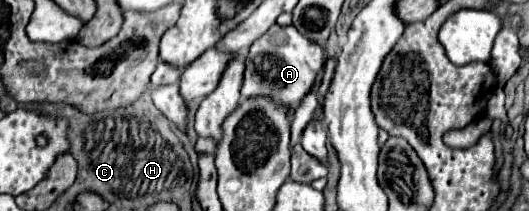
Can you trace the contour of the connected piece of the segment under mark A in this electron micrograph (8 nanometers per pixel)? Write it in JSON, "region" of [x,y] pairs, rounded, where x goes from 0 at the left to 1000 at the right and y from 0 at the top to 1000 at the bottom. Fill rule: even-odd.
{"region":[[[520,109],[474,213],[463,308],[467,327],[456,450],[459,460],[512,450],[527,488],[543,488],[546,536],[554,545],[569,460],[588,422],[588,403],[595,393],[599,355],[611,327],[611,232],[599,204],[573,175],[554,118],[531,128]]]}

